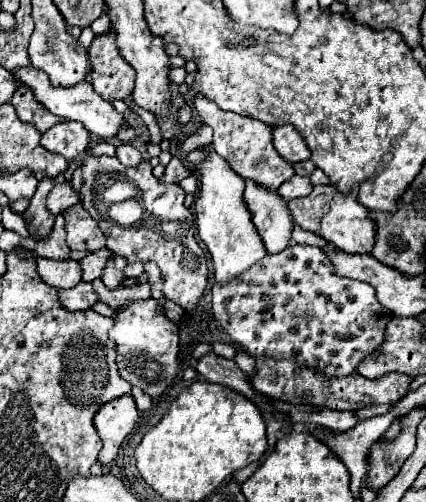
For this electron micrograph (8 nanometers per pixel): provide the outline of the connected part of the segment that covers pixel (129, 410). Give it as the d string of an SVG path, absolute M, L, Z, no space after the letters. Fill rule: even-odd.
M122 395L116 401L108 401L96 411L92 423L102 439L102 451L98 455L98 461L102 465L110 463L116 457L124 437L134 429L136 421L138 409L132 395Z

